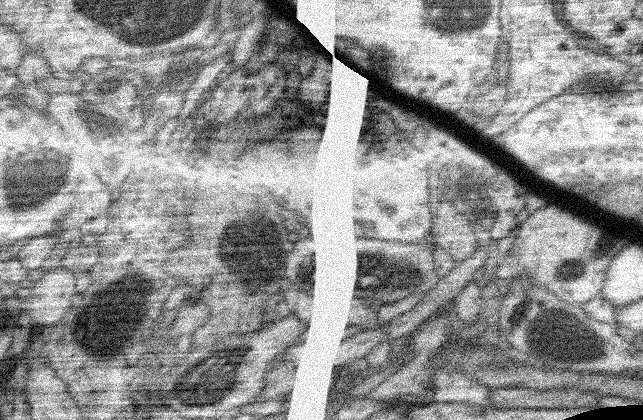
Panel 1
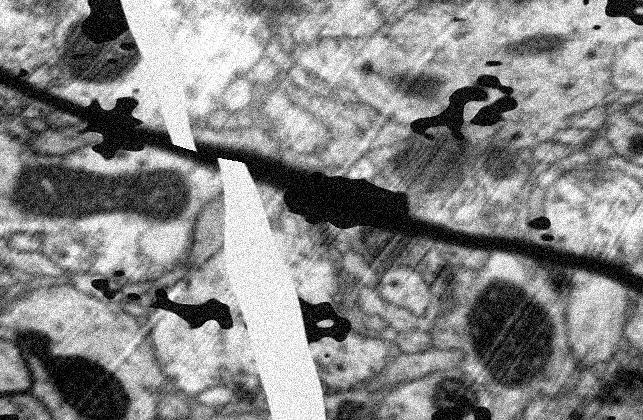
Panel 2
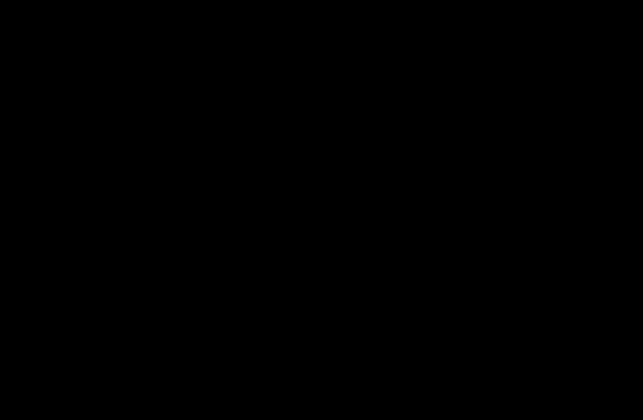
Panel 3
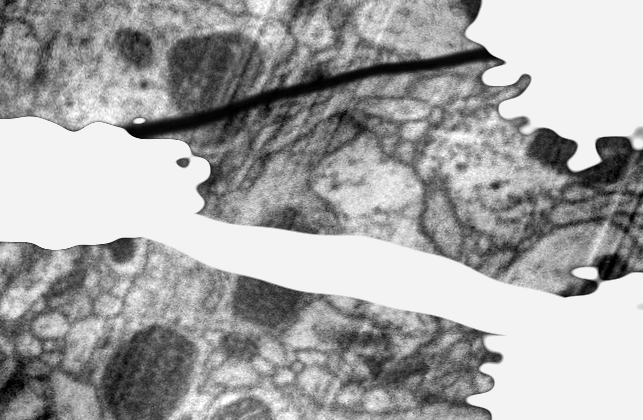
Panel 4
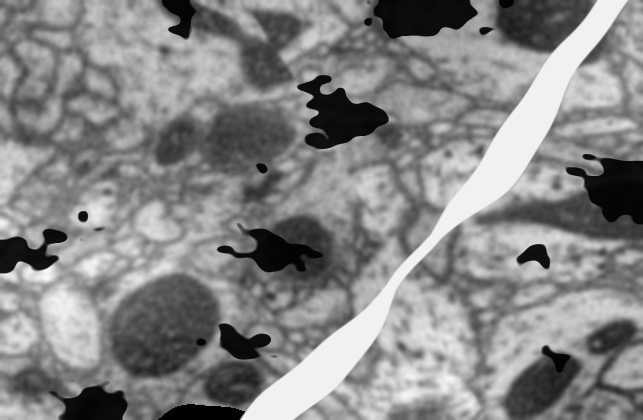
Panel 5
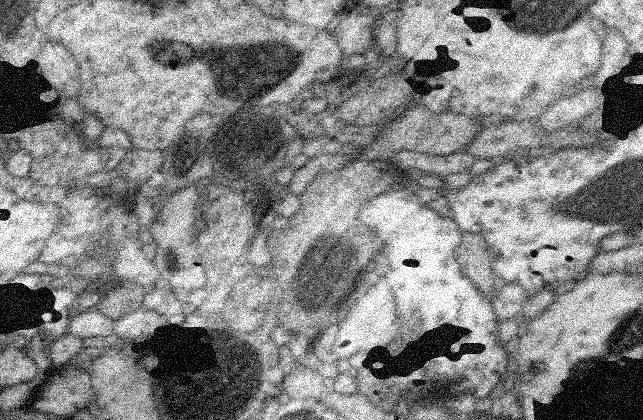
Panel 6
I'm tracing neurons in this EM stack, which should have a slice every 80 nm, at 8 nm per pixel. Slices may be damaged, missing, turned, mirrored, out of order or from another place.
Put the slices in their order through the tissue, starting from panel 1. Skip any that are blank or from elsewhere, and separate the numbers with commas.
1, 4, 6, 5, 2

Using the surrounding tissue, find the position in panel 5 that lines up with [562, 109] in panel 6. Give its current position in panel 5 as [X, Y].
[564, 129]

